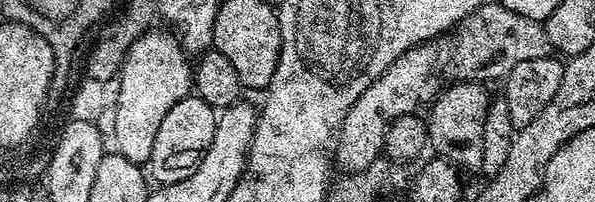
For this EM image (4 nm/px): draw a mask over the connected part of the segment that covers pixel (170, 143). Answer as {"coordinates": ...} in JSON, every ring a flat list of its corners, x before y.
{"coordinates":[[196,94,185,96,172,106,172,110,168,110,168,114,164,114,164,122,160,122,160,130,156,130,156,142,152,142,152,154,148,161,149,175,162,176,162,184,180,182,188,175,188,170,201,160,216,133,218,116,215,108]]}

